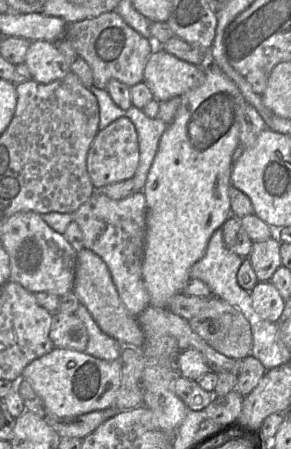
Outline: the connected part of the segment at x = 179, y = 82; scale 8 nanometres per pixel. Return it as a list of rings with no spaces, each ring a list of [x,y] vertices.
[[[155,46],[146,63],[143,81],[159,102],[181,97],[202,82],[203,69]]]

